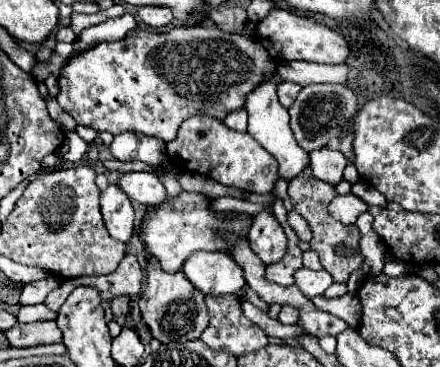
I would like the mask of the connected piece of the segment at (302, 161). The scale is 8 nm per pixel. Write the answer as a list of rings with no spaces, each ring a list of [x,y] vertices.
[[[275,77],[263,81],[253,93],[249,93],[247,97],[247,115],[249,115],[249,129],[247,133],[253,135],[255,141],[261,143],[261,147],[265,147],[279,163],[279,177],[291,181],[293,177],[297,177],[297,173],[305,171],[309,167],[309,155],[305,149],[301,149],[293,137],[293,131],[289,127],[289,113],[287,109],[277,101],[277,93],[275,93]]]

